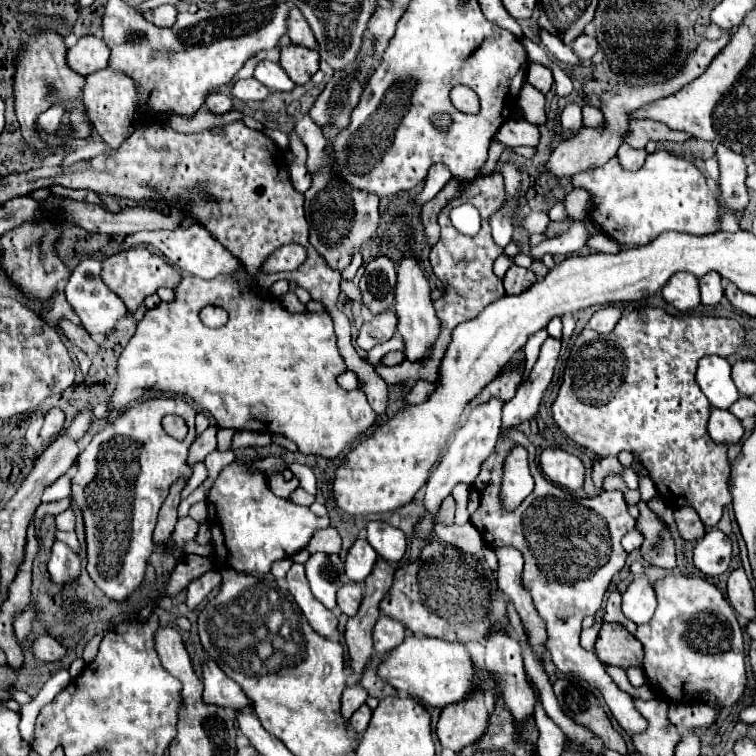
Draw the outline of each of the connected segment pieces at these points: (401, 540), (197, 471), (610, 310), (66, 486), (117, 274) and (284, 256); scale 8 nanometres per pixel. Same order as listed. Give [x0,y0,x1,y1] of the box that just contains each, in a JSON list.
[[366,521,406,563],[181,462,208,500],[590,305,622,335],[42,475,70,501],[102,247,180,313],[260,243,306,273]]

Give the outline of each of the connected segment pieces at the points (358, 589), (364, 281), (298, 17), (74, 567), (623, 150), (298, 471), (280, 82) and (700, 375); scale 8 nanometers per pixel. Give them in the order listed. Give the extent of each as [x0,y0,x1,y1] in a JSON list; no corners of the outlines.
[[338,583,362,617],[360,257,396,315],[288,7,318,49],[48,541,80,583],[616,143,646,171],[287,463,317,495],[254,59,294,91],[696,355,738,409]]

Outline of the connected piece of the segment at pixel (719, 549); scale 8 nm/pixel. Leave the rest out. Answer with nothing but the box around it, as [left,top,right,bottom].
[694,529,732,575]

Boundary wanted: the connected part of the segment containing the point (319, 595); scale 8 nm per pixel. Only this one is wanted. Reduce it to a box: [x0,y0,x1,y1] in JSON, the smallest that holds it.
[304,553,344,609]

